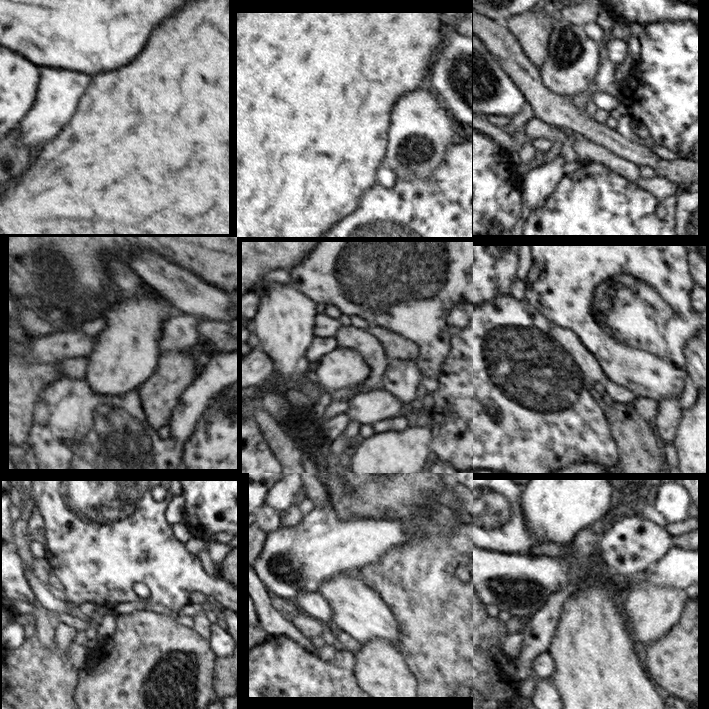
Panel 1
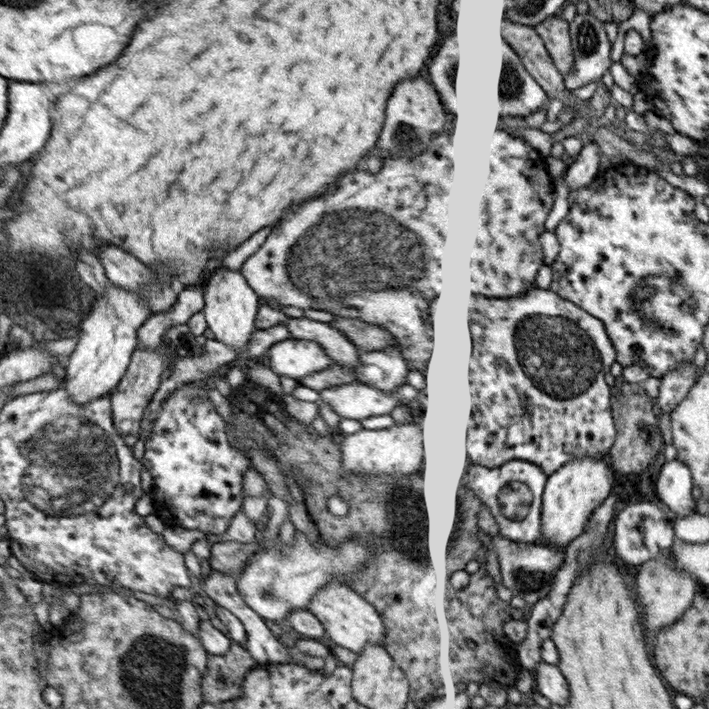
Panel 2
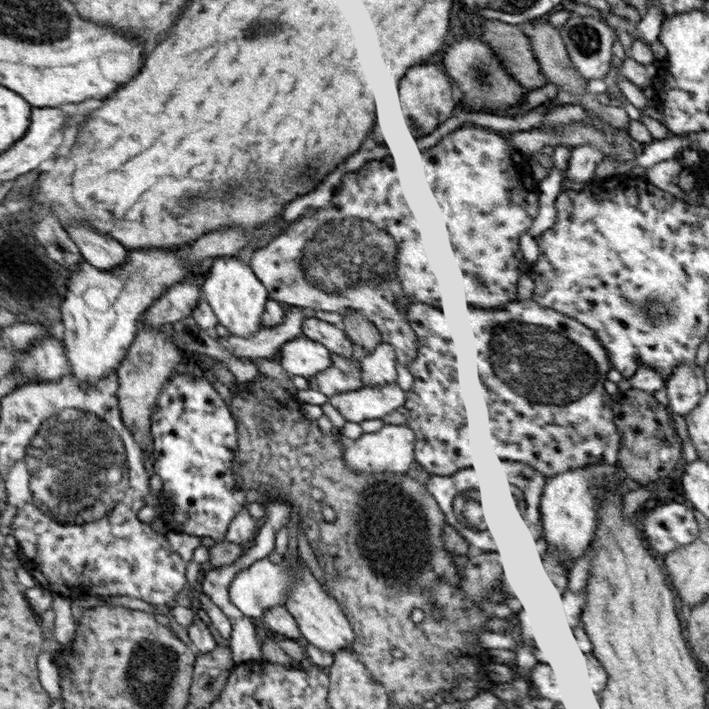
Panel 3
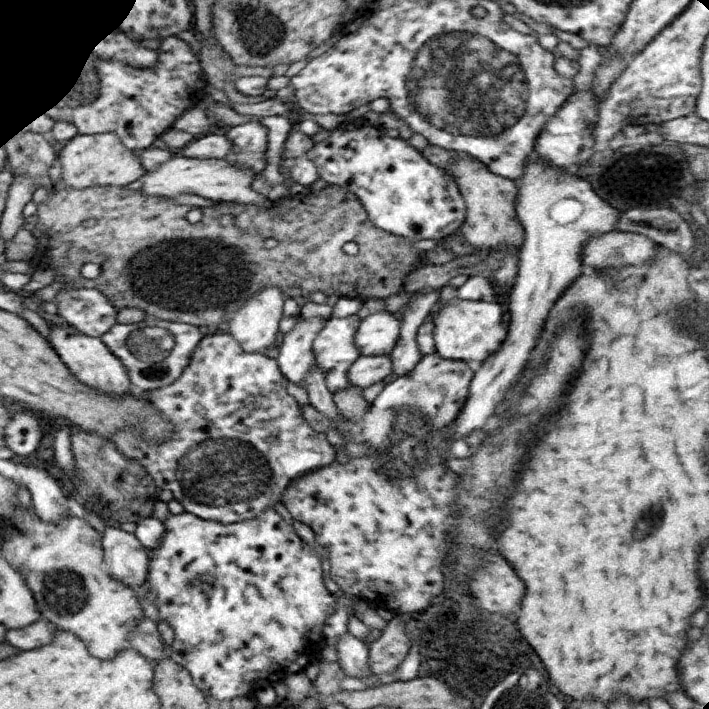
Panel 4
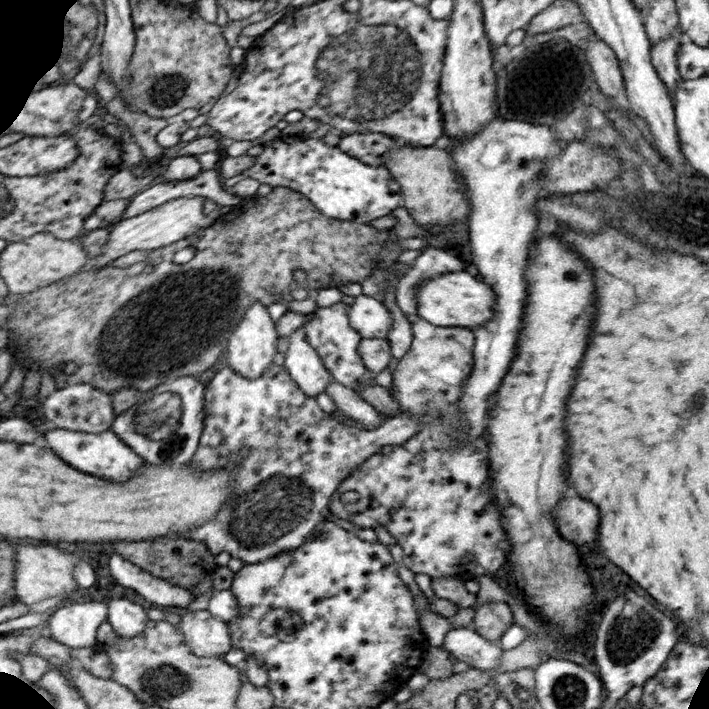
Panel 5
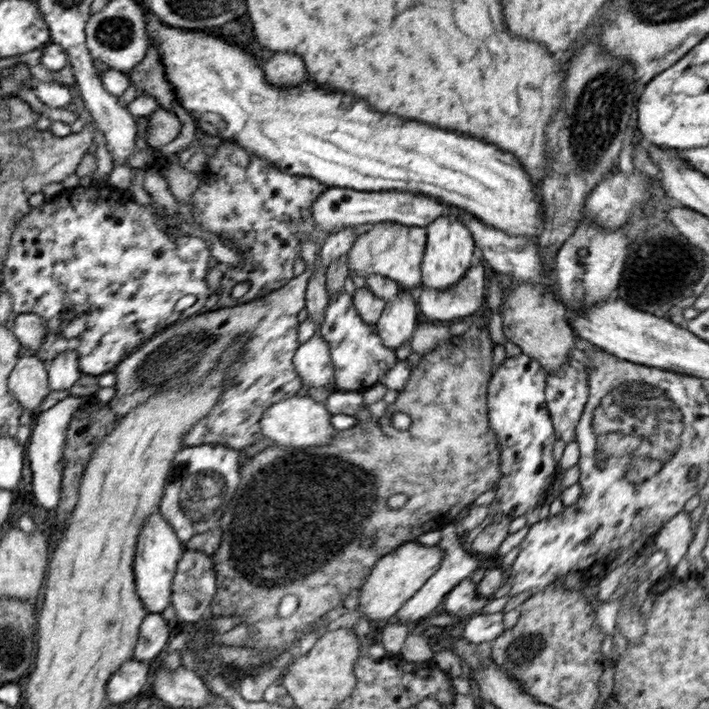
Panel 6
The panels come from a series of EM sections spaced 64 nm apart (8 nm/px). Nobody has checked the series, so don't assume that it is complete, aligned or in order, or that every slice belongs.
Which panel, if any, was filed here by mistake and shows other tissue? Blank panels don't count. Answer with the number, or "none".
none

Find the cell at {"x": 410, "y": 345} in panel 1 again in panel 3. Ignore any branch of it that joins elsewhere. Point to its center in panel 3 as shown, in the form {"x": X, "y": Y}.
{"x": 363, "y": 332}

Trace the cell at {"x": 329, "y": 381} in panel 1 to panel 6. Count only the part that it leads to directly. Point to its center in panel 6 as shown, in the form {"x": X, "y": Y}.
{"x": 395, "y": 323}

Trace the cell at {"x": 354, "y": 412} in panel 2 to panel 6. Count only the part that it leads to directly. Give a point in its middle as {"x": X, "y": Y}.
{"x": 310, "y": 357}

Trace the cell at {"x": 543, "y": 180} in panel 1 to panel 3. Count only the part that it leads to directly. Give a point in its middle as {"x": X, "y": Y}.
{"x": 584, "y": 157}

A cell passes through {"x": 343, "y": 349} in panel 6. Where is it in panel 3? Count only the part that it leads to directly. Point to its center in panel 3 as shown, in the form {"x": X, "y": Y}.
{"x": 345, "y": 377}

